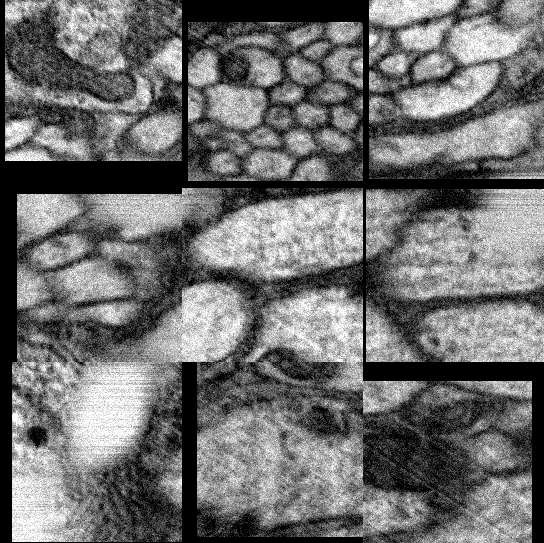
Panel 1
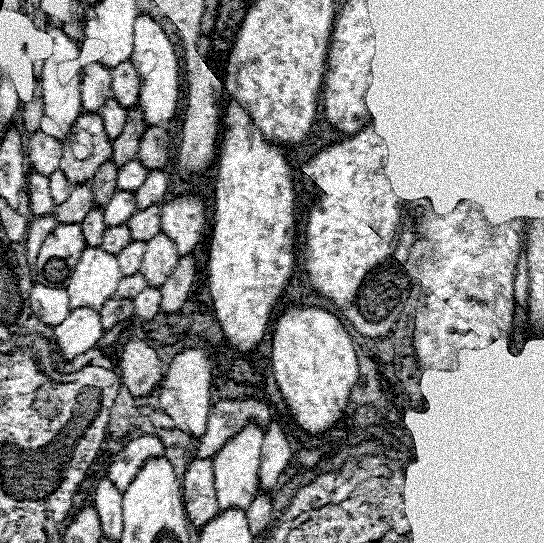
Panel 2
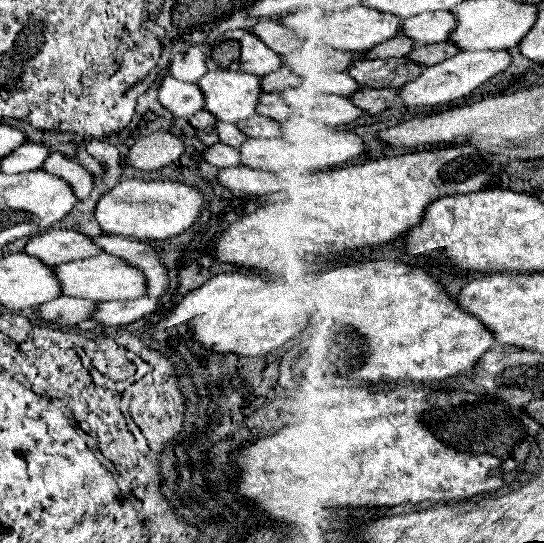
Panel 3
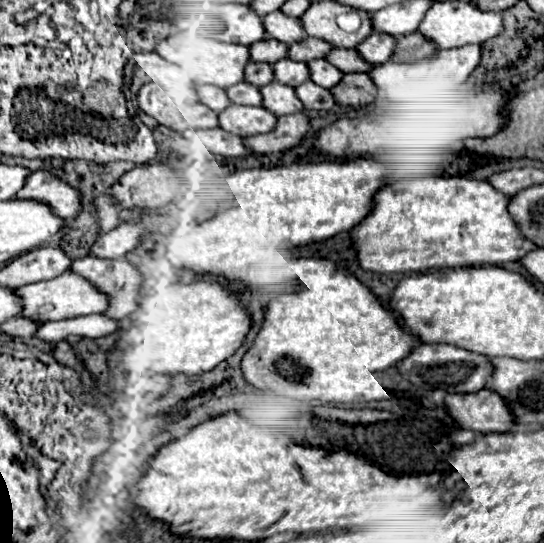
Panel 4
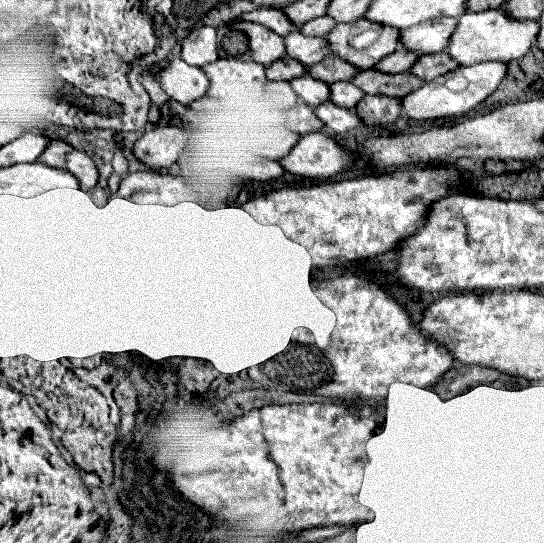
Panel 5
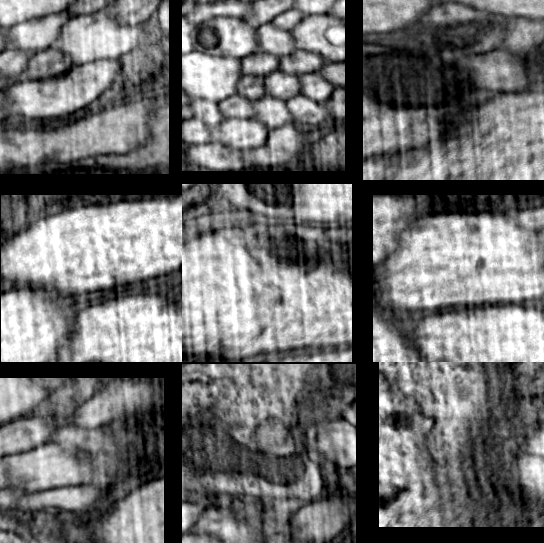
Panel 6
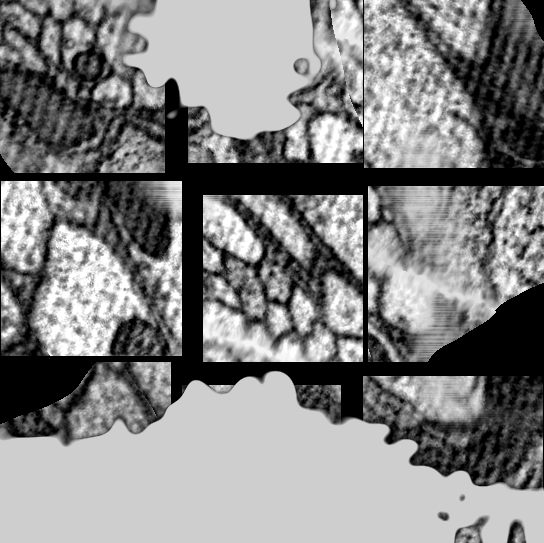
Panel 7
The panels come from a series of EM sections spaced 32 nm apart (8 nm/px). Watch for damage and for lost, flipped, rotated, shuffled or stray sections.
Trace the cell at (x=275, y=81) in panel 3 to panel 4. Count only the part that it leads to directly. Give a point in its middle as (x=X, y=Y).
(x=270, y=51)

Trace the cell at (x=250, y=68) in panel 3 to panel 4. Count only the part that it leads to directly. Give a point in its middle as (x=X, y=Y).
(x=245, y=27)

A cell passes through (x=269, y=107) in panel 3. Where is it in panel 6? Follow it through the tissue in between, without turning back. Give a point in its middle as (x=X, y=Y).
(x=252, y=88)

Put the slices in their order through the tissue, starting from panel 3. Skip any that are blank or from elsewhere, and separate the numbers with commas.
3, 7, 5, 2, 1, 6, 4

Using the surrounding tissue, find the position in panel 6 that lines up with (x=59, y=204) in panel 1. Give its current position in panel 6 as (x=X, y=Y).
(x=24, y=389)

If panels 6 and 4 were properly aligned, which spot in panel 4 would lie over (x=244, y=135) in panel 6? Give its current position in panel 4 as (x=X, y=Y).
(x=256, y=120)

